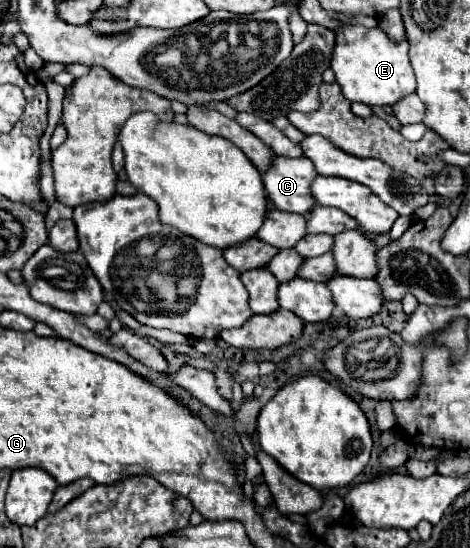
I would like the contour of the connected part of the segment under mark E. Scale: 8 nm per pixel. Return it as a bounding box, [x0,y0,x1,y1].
[330,25,416,107]

